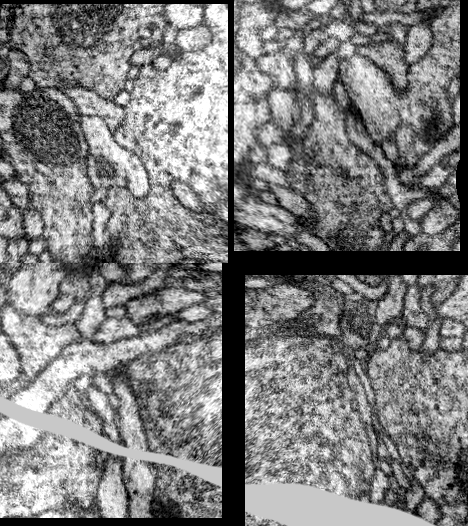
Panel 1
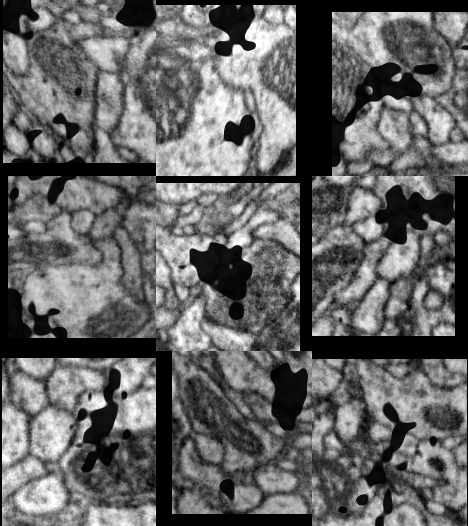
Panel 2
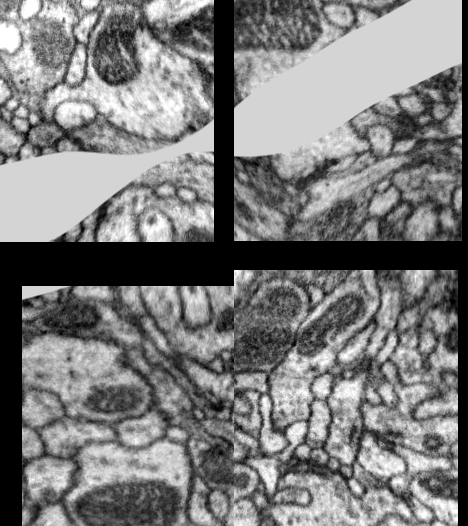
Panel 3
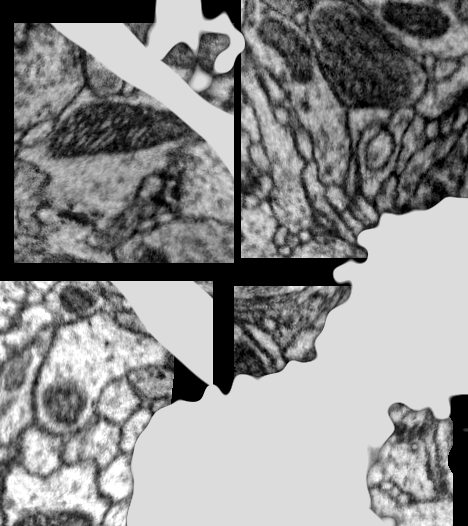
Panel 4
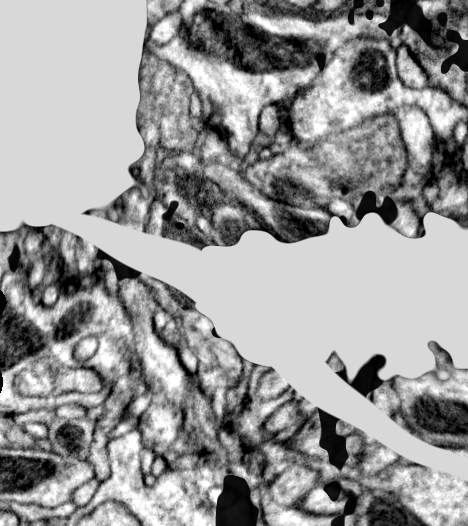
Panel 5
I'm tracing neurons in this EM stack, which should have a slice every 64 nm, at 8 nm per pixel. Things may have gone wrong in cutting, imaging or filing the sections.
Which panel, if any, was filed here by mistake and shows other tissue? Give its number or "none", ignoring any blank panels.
1

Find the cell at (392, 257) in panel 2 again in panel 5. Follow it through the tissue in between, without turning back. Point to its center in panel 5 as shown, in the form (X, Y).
(87, 251)

